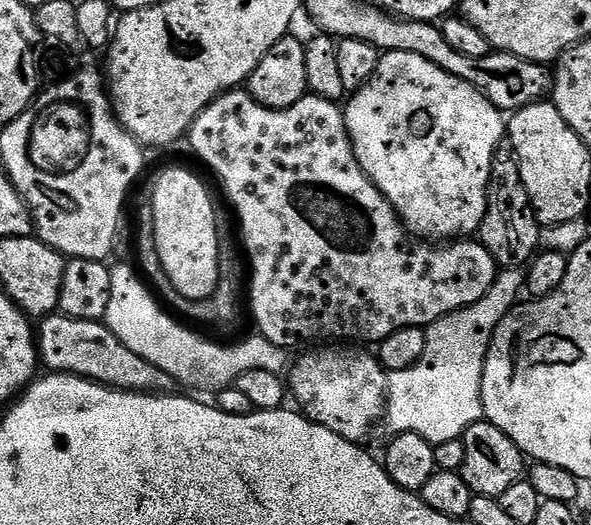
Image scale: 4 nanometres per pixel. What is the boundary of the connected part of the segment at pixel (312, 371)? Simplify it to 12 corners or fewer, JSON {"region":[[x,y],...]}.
{"region":[[320,346],[286,376],[295,407],[364,442],[388,403],[371,351]]}

